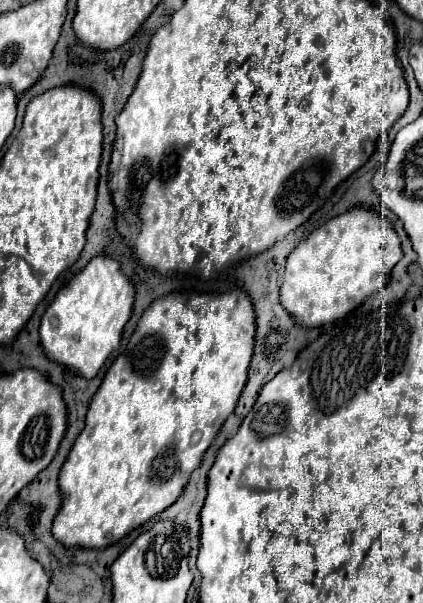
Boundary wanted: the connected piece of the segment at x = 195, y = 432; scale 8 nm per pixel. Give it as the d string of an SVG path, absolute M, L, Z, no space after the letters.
M233 289L233 291L224 293L169 293L169 295L155 299L145 309L125 351L113 361L113 365L109 367L109 371L103 377L101 387L93 395L93 399L89 403L87 419L85 419L85 429L75 439L75 445L73 445L67 461L61 467L61 473L59 473L61 513L55 517L55 523L53 523L53 537L59 543L63 543L67 547L79 545L79 547L89 547L89 549L105 549L105 547L117 543L127 533L131 533L133 529L137 529L139 525L147 523L157 513L171 507L179 499L179 495L183 493L183 489L189 481L189 475L201 465L203 453L207 451L207 447L215 439L217 431L221 429L221 425L233 413L233 409L237 405L237 399L247 381L247 371L249 371L249 363L251 363L251 355L253 355L253 337L255 337L255 313L253 313L251 297L245 289Z

